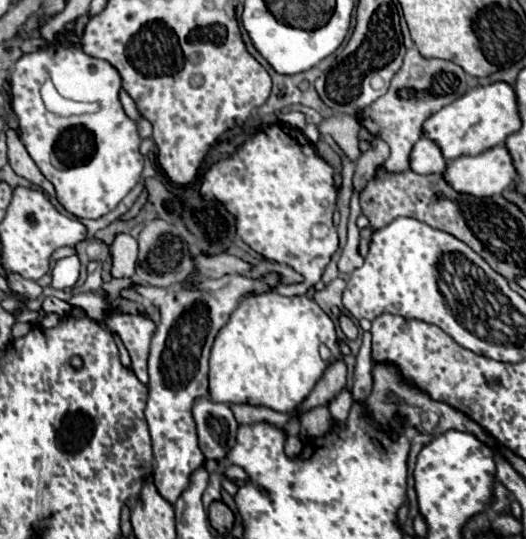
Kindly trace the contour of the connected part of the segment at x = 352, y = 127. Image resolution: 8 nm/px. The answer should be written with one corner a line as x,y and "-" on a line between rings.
351,115
329,117
319,125
319,131
321,133
331,133
331,137
343,149
343,153
347,155
349,161
359,159
361,151
359,151
359,139
357,139
357,131
359,131
359,121
357,119
351,119

